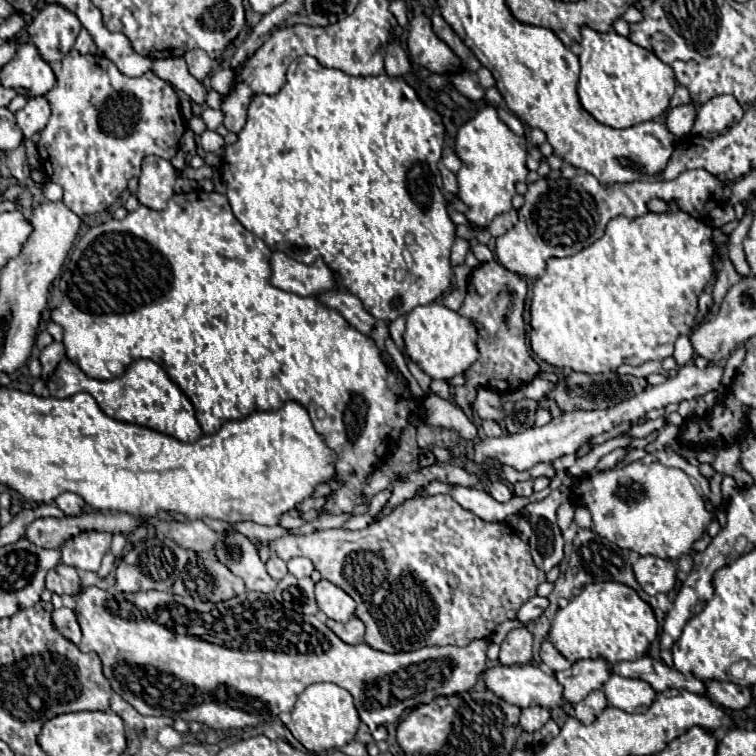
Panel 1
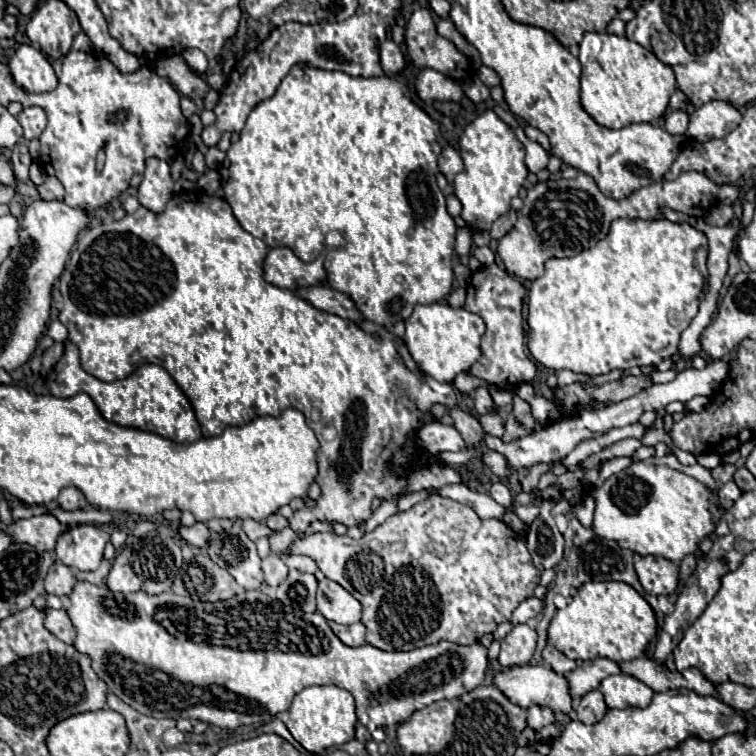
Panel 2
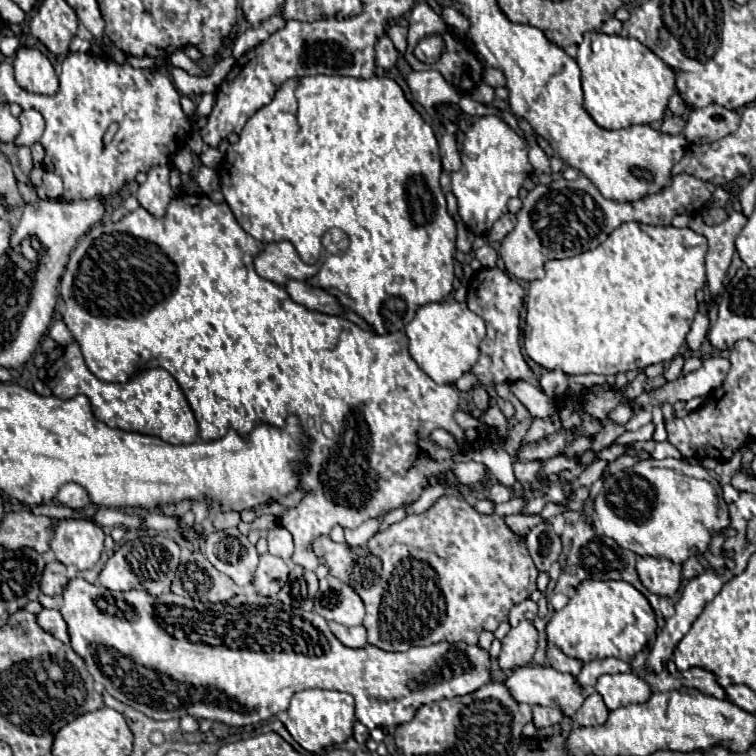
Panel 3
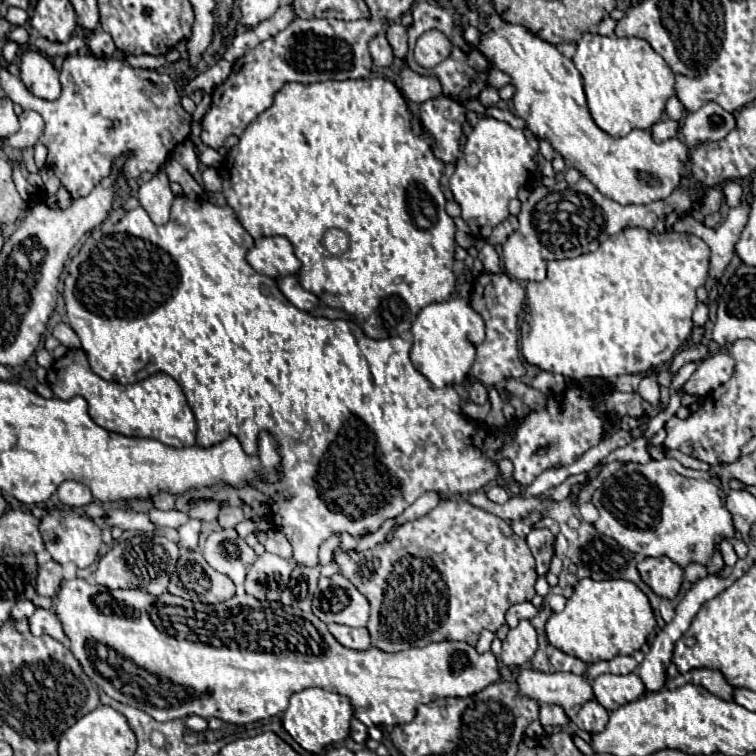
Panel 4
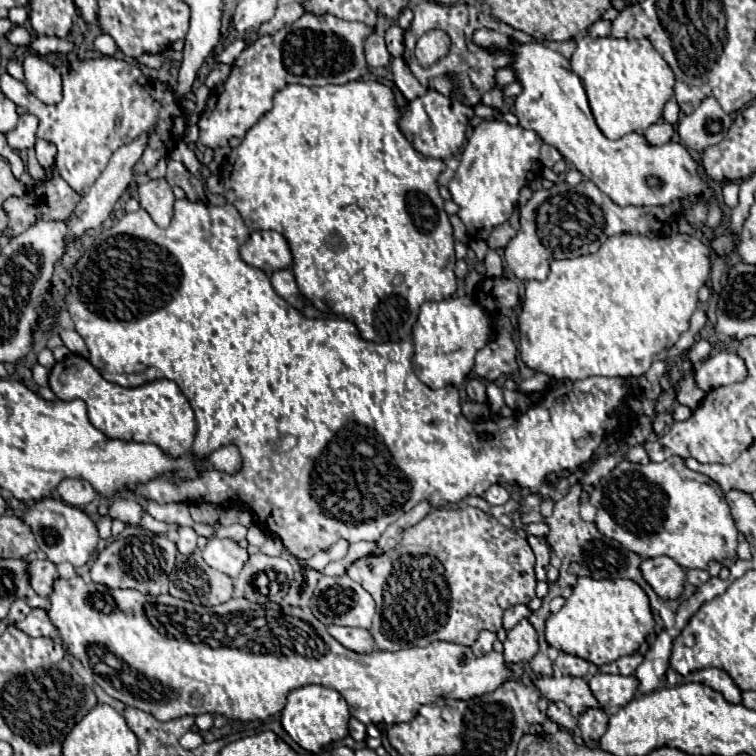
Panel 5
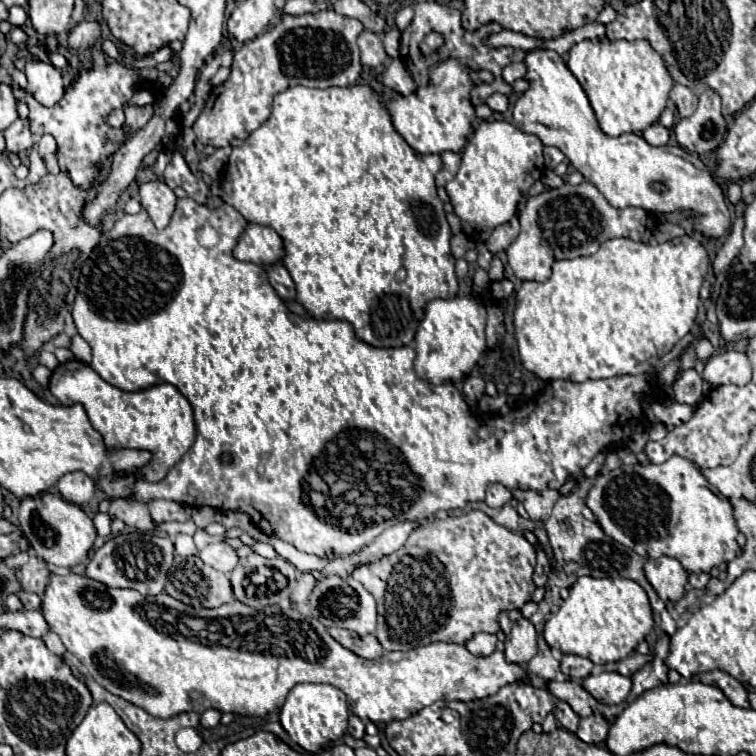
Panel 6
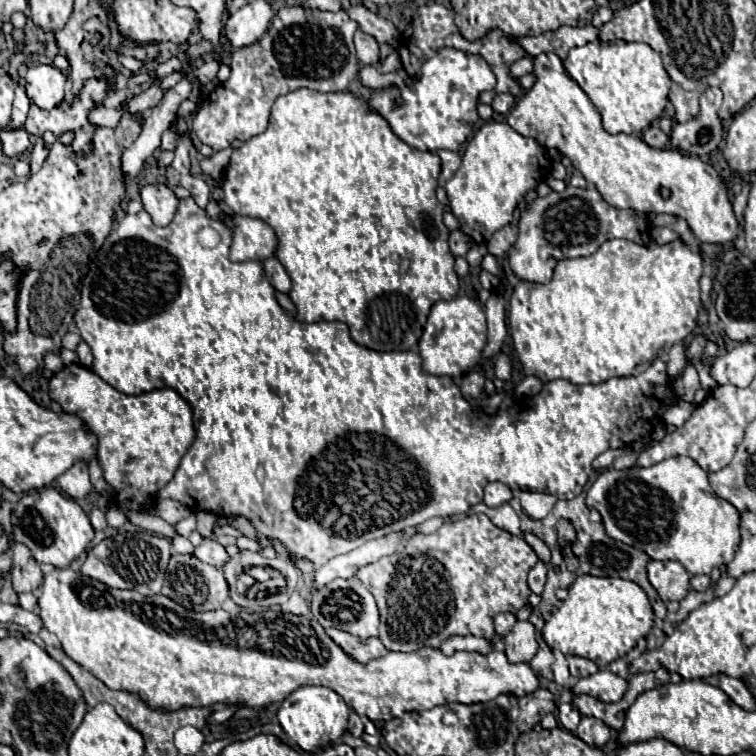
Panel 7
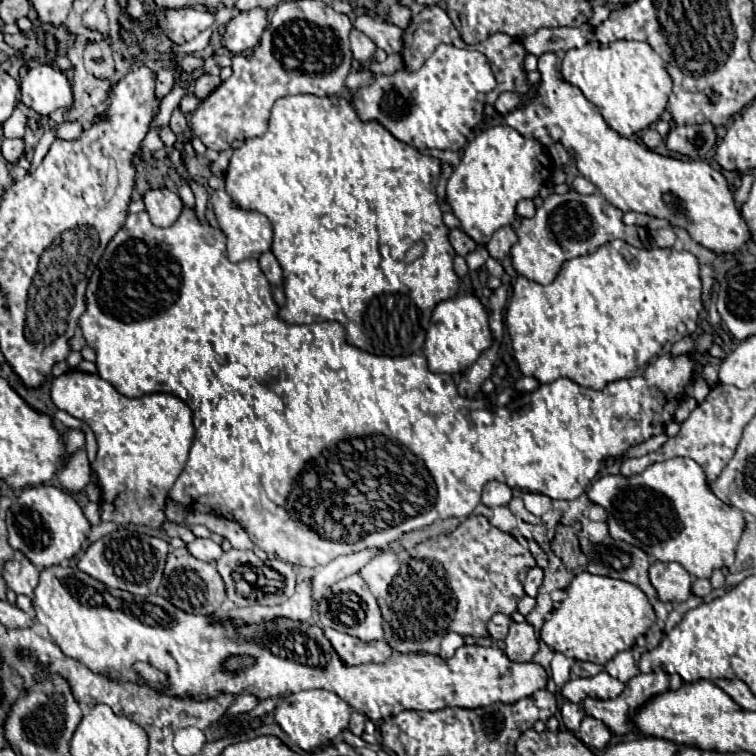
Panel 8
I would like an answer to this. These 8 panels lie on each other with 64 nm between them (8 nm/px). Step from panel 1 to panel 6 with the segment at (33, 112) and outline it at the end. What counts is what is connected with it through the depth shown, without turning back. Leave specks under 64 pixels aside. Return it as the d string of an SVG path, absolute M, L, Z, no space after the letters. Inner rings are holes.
M18 118L10 128L4 130L4 136L6 136L6 148L16 154L32 148L32 144L34 144L34 136L30 132L28 118Z

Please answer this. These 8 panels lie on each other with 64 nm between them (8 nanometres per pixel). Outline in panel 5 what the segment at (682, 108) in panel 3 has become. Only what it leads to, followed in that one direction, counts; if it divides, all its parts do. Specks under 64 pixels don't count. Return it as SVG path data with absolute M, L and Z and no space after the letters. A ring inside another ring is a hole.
M674 98L668 100L666 106L664 106L664 120L670 122L670 124L676 124L680 120L680 106Z

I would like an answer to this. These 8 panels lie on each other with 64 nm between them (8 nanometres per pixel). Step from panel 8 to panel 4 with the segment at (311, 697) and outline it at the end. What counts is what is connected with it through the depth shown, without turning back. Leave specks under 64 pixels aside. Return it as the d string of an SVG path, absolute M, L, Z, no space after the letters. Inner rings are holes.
M306 688L302 692L292 694L290 706L284 712L282 724L288 734L308 752L320 754L326 746L344 742L350 736L350 720L352 720L352 706L346 696L326 692L322 688Z

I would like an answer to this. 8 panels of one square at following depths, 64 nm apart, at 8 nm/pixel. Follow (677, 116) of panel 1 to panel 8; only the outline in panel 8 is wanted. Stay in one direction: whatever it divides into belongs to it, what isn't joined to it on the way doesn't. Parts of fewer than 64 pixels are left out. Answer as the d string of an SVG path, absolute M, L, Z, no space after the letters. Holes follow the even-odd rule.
M654 126L646 128L646 130L640 134L640 140L642 140L650 150L656 150L658 146L662 146L662 144L664 144L664 138L656 132L656 128L654 128Z

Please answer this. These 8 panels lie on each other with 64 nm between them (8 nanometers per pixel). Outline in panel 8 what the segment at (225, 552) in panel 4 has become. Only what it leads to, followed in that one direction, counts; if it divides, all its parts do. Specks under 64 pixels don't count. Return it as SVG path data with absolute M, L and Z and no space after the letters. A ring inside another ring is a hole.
M196 538L192 544L188 544L188 552L194 558L204 560L204 562L216 562L224 554L224 550L220 548L220 544L216 544L210 538Z

